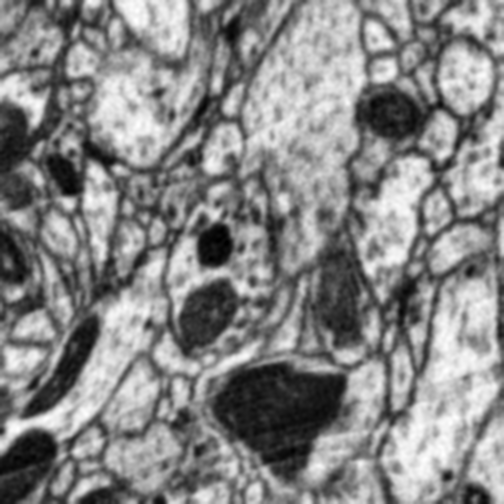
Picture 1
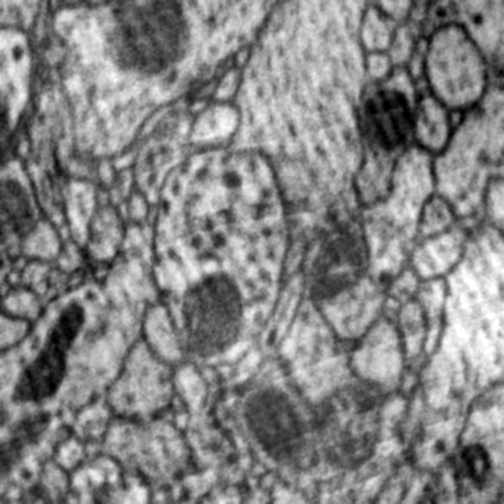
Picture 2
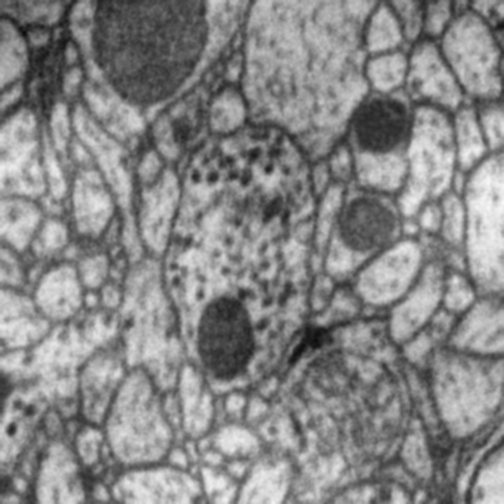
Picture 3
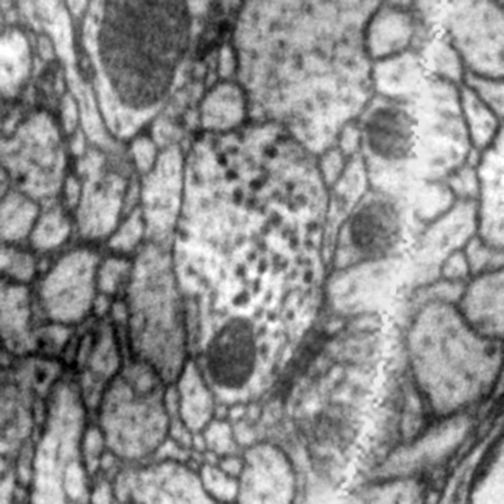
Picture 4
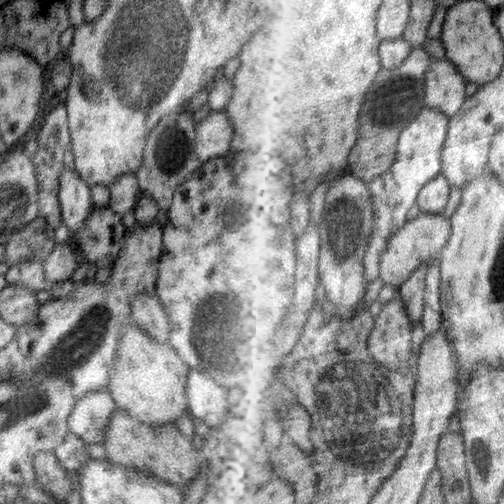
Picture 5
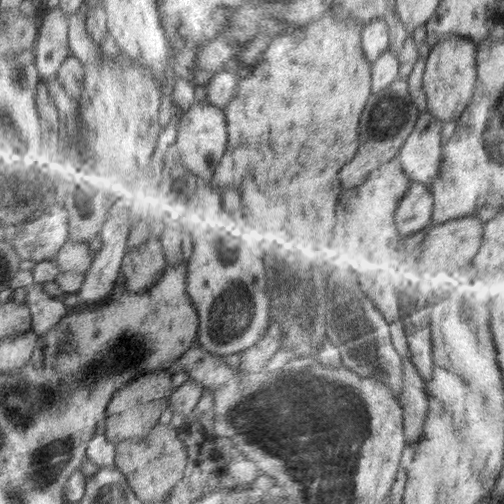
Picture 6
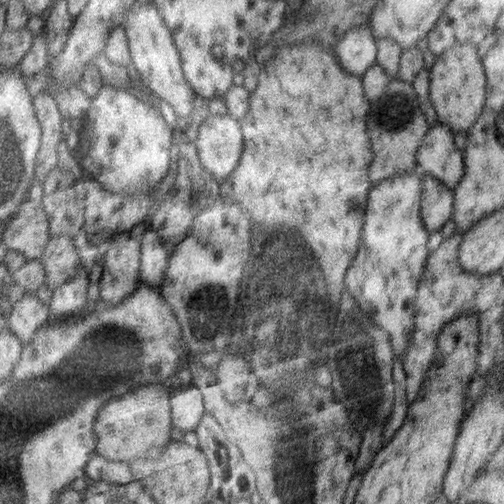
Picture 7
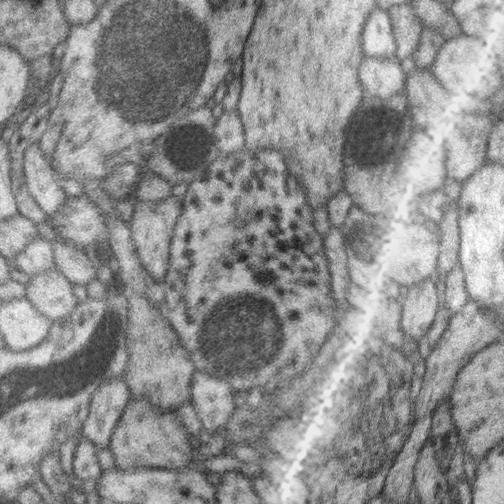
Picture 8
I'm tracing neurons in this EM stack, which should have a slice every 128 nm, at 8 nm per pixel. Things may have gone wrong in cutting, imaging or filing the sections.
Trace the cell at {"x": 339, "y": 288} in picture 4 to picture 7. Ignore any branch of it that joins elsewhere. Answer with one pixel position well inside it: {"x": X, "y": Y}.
{"x": 487, "y": 248}

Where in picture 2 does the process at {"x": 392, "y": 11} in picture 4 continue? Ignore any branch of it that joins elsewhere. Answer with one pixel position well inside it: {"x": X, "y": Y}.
{"x": 379, "y": 29}

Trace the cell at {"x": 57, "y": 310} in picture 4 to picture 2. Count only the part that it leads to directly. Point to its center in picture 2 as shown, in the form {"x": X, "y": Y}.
{"x": 23, "y": 302}

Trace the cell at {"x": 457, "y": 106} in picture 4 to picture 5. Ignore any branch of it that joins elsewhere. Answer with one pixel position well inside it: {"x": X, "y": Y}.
{"x": 419, "y": 162}

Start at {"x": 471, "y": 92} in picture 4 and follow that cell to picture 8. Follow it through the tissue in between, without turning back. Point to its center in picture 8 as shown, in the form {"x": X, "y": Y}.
{"x": 468, "y": 131}

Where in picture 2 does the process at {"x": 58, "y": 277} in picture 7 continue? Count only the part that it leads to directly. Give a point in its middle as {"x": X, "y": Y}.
{"x": 44, "y": 244}

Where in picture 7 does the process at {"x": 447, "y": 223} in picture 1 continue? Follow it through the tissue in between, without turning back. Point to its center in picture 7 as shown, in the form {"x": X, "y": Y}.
{"x": 439, "y": 204}

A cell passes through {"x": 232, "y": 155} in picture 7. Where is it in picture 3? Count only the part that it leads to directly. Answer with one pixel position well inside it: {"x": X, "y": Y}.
{"x": 230, "y": 111}

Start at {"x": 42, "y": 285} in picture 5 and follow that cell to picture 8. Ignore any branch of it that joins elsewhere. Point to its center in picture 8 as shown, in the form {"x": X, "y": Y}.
{"x": 40, "y": 258}

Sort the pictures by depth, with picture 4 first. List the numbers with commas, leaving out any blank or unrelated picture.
4, 3, 8, 5, 2, 1, 6, 7

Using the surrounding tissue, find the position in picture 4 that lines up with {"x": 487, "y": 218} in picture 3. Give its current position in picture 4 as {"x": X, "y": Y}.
{"x": 496, "y": 203}

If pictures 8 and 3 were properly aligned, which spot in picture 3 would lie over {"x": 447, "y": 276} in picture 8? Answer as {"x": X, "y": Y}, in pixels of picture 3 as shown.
{"x": 443, "y": 290}

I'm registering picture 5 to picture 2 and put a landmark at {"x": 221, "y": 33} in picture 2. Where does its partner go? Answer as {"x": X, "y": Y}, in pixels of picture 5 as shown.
{"x": 209, "y": 44}

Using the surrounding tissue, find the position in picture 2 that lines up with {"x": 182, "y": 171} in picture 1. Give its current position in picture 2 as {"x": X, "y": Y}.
{"x": 160, "y": 152}

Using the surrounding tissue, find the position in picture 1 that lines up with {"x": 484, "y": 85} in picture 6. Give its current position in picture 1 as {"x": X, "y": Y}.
{"x": 500, "y": 95}

